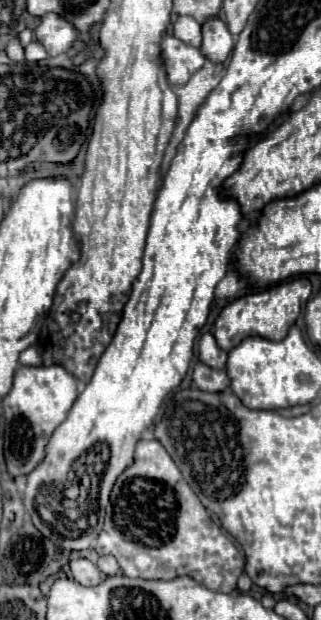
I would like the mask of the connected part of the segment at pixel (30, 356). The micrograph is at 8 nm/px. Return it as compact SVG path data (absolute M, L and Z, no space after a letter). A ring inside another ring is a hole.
M30 346L20 354L20 364L24 366L40 366L42 364L42 352L38 346Z

